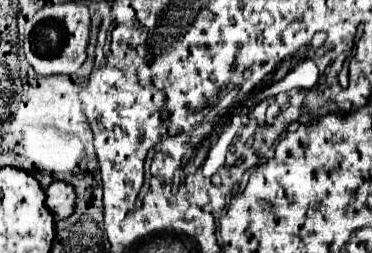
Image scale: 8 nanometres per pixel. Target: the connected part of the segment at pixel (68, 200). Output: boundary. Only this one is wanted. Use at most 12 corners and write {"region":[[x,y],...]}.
{"region":[[54,181],[46,189],[46,207],[56,219],[72,215],[72,185]]}

